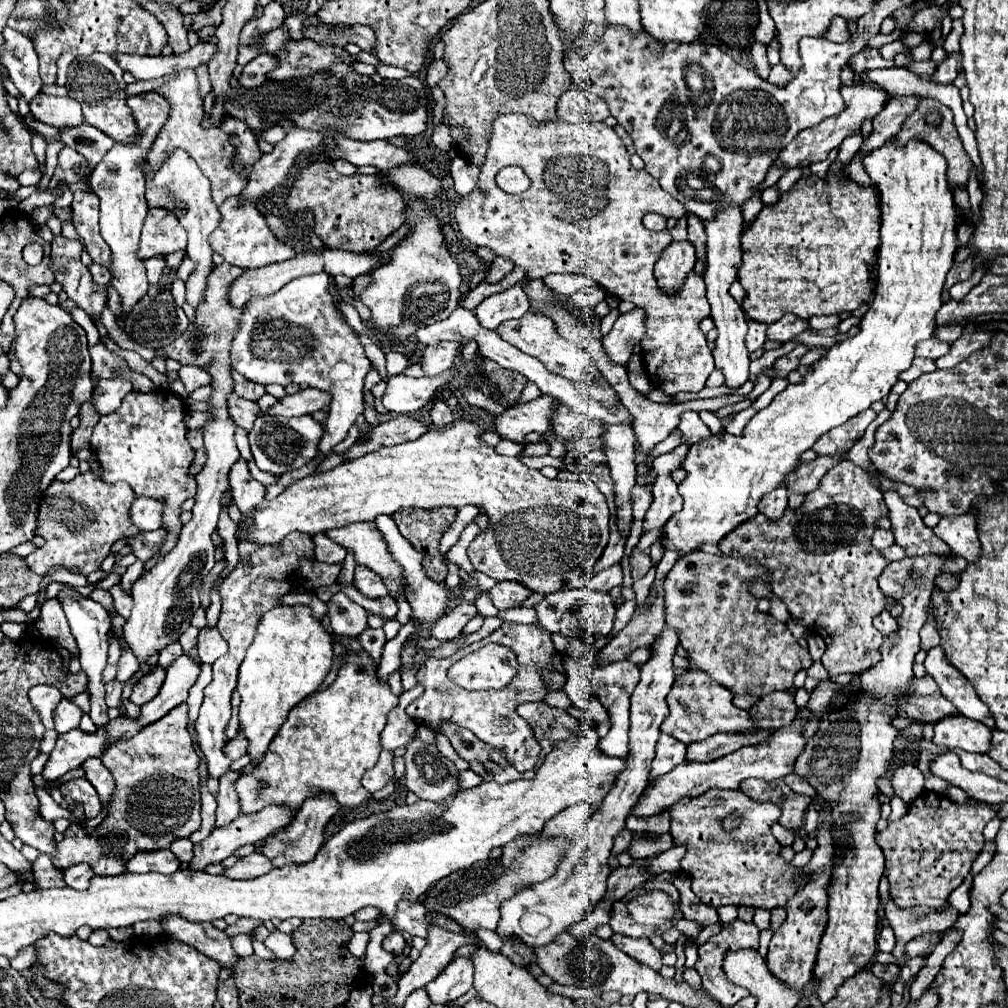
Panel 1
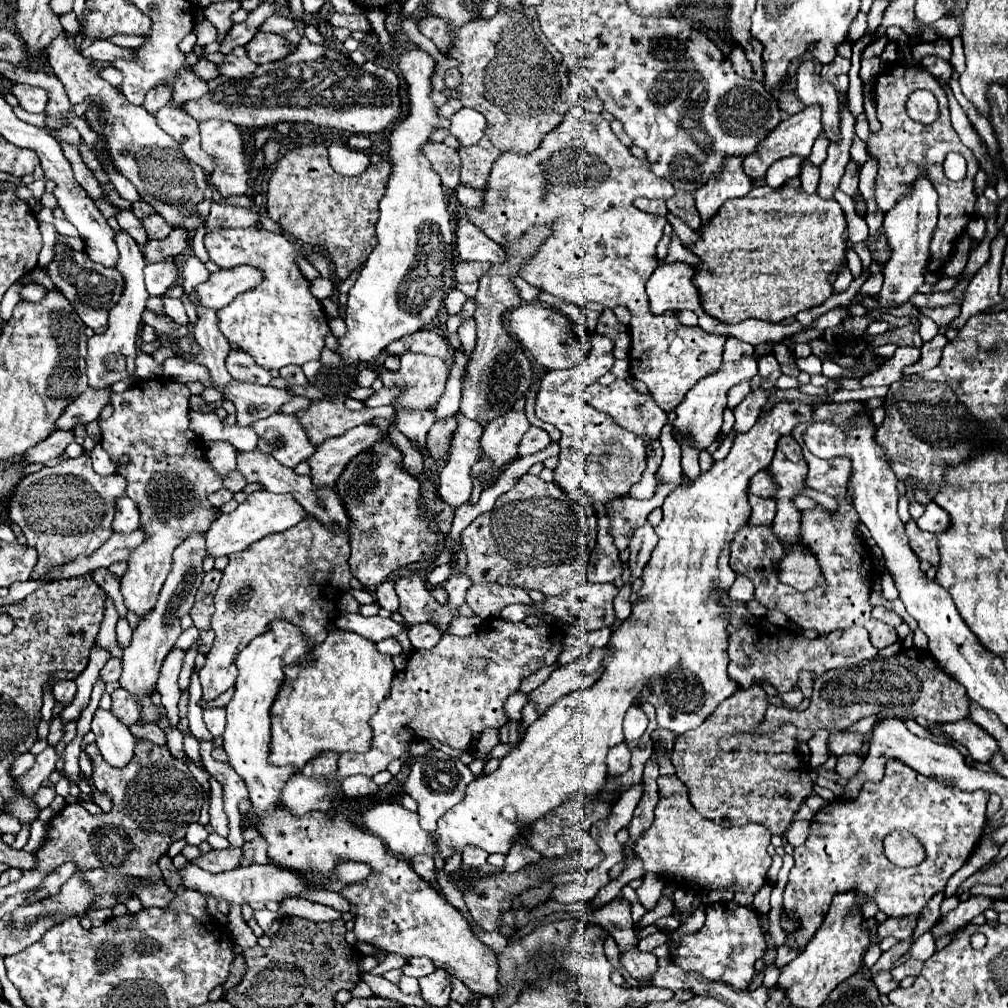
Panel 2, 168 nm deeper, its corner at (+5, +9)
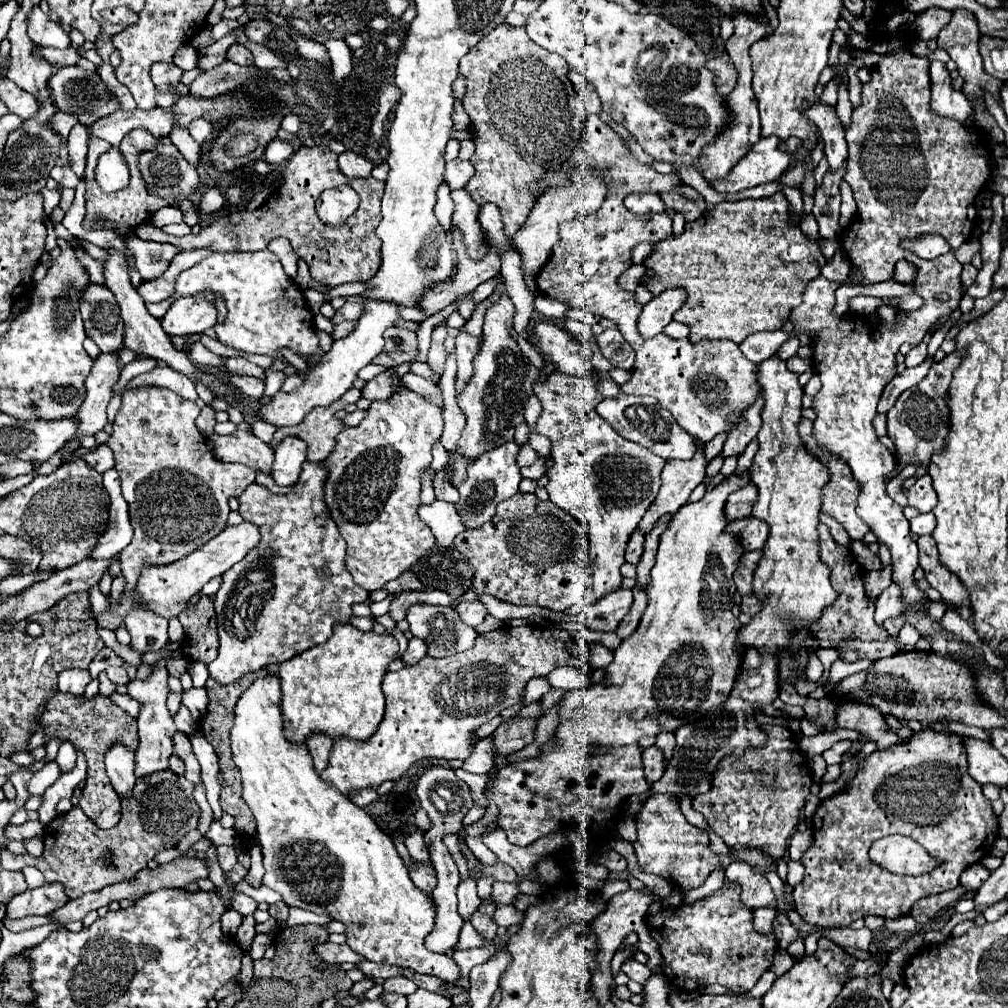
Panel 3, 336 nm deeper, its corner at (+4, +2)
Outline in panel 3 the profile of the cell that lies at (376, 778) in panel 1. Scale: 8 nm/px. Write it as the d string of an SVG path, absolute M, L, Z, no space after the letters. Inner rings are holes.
M501 627L497 631L489 631L477 635L475 645L469 651L455 653L445 659L423 657L419 663L411 667L403 667L401 671L387 671L383 677L383 695L387 699L385 717L379 723L379 729L367 741L335 741L335 747L329 757L329 765L321 771L321 777L333 783L341 793L349 793L351 789L379 787L383 781L399 779L413 763L429 757L437 759L467 759L473 751L471 733L497 717L503 709L523 703L523 691L529 679L547 677L557 667L579 667L585 675L591 675L593 667L589 661L589 645L579 639L579 643L567 631L555 627Z

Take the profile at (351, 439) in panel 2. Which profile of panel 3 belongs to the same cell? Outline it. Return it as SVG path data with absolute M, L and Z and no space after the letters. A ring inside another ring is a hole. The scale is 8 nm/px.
M303 463L303 471L293 491L287 495L271 493L259 483L251 483L239 497L239 515L257 525L261 541L243 561L223 573L221 589L215 593L215 611L219 625L219 657L209 665L209 675L219 683L233 683L235 679L253 673L255 669L283 663L297 653L303 653L319 643L325 643L335 623L351 619L351 605L367 601L367 591L351 581L345 569L345 539L329 517L323 501L323 483L327 471L321 463Z

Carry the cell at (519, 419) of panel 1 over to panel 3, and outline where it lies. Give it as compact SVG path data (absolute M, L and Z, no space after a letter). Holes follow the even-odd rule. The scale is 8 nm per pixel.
M509 441L509 443L503 443L501 447L489 451L489 453L483 453L477 461L473 461L469 467L467 467L467 481L463 481L463 485L459 485L459 501L455 503L457 507L457 513L461 515L461 521L463 521L463 527L465 529L479 529L483 523L491 521L493 515L495 515L495 507L513 497L515 493L519 493L519 483L521 483L521 473L519 473L519 467L515 463L515 457L519 453L519 445L515 441Z

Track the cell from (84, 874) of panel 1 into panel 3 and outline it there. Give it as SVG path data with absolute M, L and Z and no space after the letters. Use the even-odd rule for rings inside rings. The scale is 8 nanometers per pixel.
M47 883L37 889L29 889L25 893L19 893L11 899L7 905L7 919L21 919L27 915L47 915L55 909L61 909L69 897L65 895L63 885L59 883Z

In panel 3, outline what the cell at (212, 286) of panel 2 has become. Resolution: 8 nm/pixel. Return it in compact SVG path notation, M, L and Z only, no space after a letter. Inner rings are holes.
M177 297L161 323L169 337L201 335L217 321L217 309L203 297Z

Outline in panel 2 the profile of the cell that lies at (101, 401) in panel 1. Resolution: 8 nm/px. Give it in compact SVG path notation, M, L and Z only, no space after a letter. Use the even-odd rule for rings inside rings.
M88 388L86 392L82 392L70 406L66 406L66 410L62 412L62 418L58 418L56 428L64 428L64 430L72 430L74 424L88 424L100 418L100 412L104 410L106 404L110 404L110 396L112 390L92 390Z

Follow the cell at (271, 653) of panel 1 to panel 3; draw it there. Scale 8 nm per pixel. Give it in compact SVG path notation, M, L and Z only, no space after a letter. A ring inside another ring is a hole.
M269 673L269 677L263 677L263 679L257 679L243 695L241 699L237 701L237 707L235 707L235 725L231 729L231 749L233 749L233 761L235 765L239 767L239 773L241 773L241 779L243 779L243 799L247 801L247 805L251 807L253 815L255 815L255 821L257 821L257 839L263 847L263 867L265 867L265 877L263 877L263 885L267 885L269 889L281 893L283 901L289 905L289 907L301 907L305 911L313 911L317 915L329 915L331 919L337 919L341 923L345 923L347 931L347 945L359 953L361 957L365 957L367 961L373 961L373 963L387 963L387 965L397 965L397 967L407 967L407 969L413 969L415 973L425 973L425 975L435 975L447 983L457 983L459 981L459 967L455 965L455 961L447 955L437 955L437 953L431 953L425 949L423 945L423 939L427 937L427 933L433 929L433 923L435 923L435 905L431 901L431 897L427 897L425 891L417 889L407 873L407 867L403 863L403 859L399 857L391 837L375 823L375 819L363 811L361 807L357 807L349 797L345 795L339 795L337 789L333 785L327 785L327 781L323 781L319 777L319 773L315 771L313 767L313 761L311 761L311 755L309 755L309 749L305 745L291 745L287 741L287 737L283 737L283 715L281 715L281 709L279 709L279 701L281 701L281 689L279 689L279 679L275 675Z

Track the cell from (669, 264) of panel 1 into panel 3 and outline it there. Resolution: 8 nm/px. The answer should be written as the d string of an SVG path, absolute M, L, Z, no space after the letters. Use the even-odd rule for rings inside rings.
M669 289L659 297L651 299L643 307L643 313L639 315L639 321L637 321L639 335L641 337L659 335L671 323L675 309L679 309L685 299L687 299L687 293L683 293L683 289Z

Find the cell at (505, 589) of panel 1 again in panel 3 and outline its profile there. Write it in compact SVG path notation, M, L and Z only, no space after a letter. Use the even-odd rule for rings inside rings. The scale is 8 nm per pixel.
M461 601L455 605L455 611L459 613L461 621L465 621L465 625L471 625L471 627L477 627L483 623L485 615L487 615L487 609L481 601L475 601L475 603L469 603L469 601Z

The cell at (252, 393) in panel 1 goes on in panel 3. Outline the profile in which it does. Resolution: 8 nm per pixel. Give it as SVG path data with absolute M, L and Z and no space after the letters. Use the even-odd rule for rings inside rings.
M229 357L225 361L225 367L227 367L227 371L231 375L253 375L253 377L265 379L265 371L259 365L251 363L251 361L243 359L243 357Z

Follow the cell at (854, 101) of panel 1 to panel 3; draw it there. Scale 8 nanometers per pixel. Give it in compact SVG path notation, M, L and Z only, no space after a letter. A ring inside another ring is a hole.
M761 137L727 177L715 179L709 185L719 193L737 193L749 187L757 187L761 183L777 181L781 173L789 167L789 161L799 147L801 141L797 137L791 137L787 141L787 151L783 153L779 149L777 137Z

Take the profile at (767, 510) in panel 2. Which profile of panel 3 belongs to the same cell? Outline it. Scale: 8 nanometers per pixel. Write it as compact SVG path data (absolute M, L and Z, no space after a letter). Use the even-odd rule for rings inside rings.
M745 517L735 523L727 525L727 533L733 533L739 537L739 545L743 551L759 551L763 549L767 537L769 537L769 527L767 523L755 519L755 517Z

